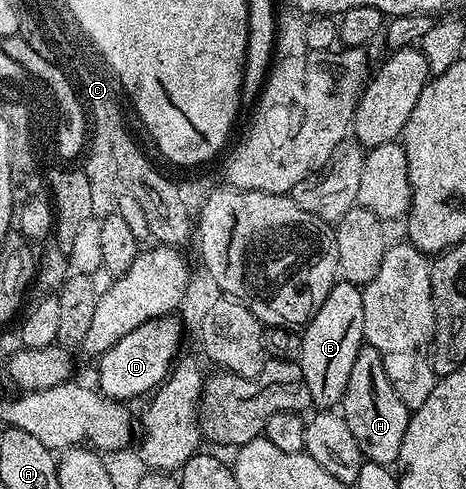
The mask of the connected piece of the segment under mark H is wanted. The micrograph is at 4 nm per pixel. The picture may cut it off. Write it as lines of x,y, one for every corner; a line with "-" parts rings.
363,346
356,354
352,374
348,374
348,386
340,405
340,414
348,422
348,430
352,430
352,438
356,438
363,457
377,464
397,465
410,413
411,409
400,402
400,394
392,390
392,382
388,382
388,374
384,374
384,362
380,362
380,354
375,348

